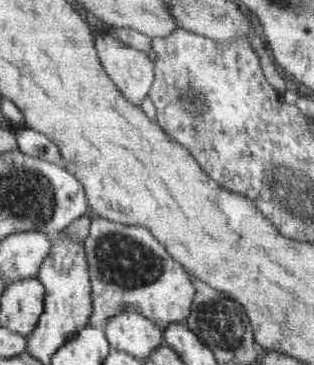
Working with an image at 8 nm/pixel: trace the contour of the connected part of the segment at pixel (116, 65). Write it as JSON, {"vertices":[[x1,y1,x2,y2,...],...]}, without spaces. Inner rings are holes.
{"vertices":[[107,33,97,35,96,47,101,63,117,88,129,101,141,105,156,80,155,63,149,55,126,47]]}

